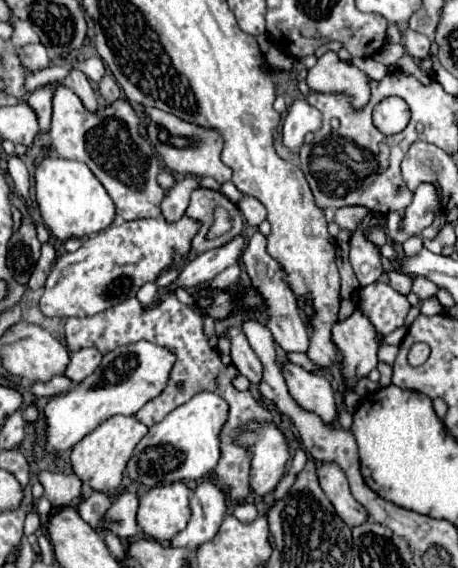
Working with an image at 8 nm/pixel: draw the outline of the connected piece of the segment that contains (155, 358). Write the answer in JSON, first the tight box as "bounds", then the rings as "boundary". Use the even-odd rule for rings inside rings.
{"bounds":[47,341,173,455],"boundary":[[[137,341],[107,353],[93,375],[73,385],[65,395],[57,395],[47,403],[47,453],[57,455],[59,451],[71,449],[113,415],[135,415],[145,403],[165,391],[173,363],[173,351],[167,347],[157,347],[149,341]]]}

